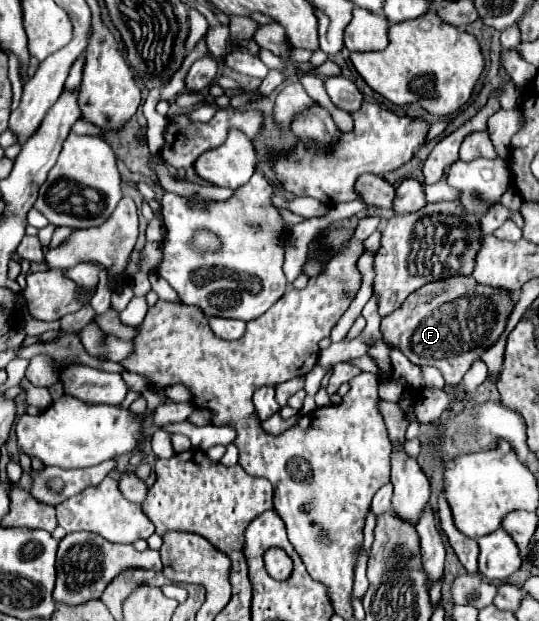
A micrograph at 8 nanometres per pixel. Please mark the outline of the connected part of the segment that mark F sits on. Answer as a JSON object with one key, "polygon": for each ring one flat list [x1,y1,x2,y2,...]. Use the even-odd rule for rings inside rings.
{"polygon":[[449,277,423,285,391,315,383,317,383,339,401,349,415,365,433,365,447,383,459,383,471,363,497,341,517,295,477,285,473,277]]}

